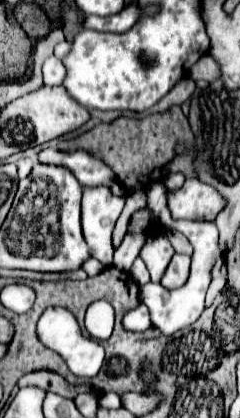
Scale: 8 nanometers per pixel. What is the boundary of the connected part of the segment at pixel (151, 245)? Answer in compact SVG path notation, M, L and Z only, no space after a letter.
M156 234L156 236L150 236L146 240L146 244L140 250L140 258L146 264L146 268L152 276L152 282L160 282L172 256L174 256L174 248L168 242L166 234Z

